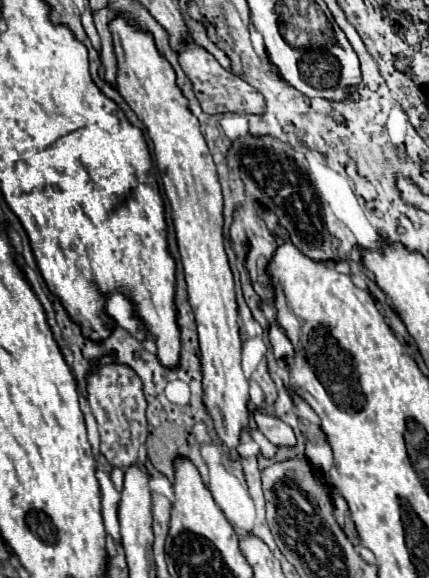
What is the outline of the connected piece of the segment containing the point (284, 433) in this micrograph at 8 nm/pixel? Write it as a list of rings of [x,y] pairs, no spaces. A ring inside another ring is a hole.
[[[262,410],[254,412],[254,420],[260,428],[260,432],[274,444],[274,446],[286,446],[286,448],[296,448],[296,436],[294,430],[284,424],[280,418],[272,418],[264,414]]]

